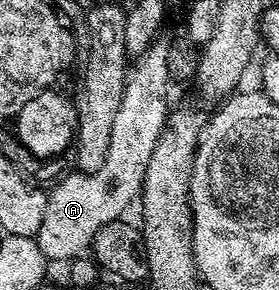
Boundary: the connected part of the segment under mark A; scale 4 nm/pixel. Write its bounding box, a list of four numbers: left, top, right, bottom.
[34,37,170,261]

